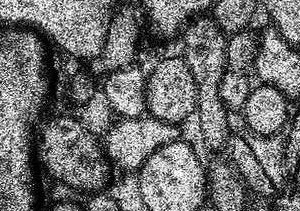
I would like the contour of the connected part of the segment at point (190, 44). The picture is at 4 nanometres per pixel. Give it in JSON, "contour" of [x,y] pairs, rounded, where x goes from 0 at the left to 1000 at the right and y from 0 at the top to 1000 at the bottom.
{"contour":[[[660,76],[617,118],[617,137],[597,166],[597,194],[603,194],[600,270],[617,280],[623,322],[637,322],[637,360],[657,422],[650,583],[657,578],[660,607],[670,611],[673,664],[703,706],[723,711],[733,692],[740,706],[770,649],[770,611],[763,616],[770,531],[743,493],[743,474],[730,474],[730,393],[743,384],[757,327],[760,175],[737,147],[730,114],[717,114],[707,76]]]}

